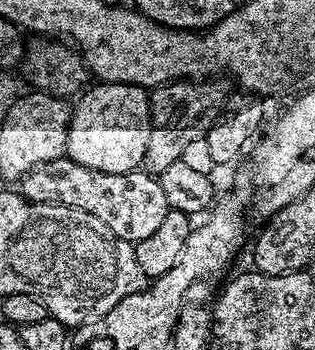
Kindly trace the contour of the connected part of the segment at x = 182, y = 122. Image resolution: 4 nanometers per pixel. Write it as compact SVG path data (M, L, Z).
M217 78L171 80L167 84L158 84L149 92L149 111L153 113L153 129L147 142L144 167L150 173L160 174L167 170L171 162L180 160L183 149L188 144L204 140L225 105L227 88L219 81Z

